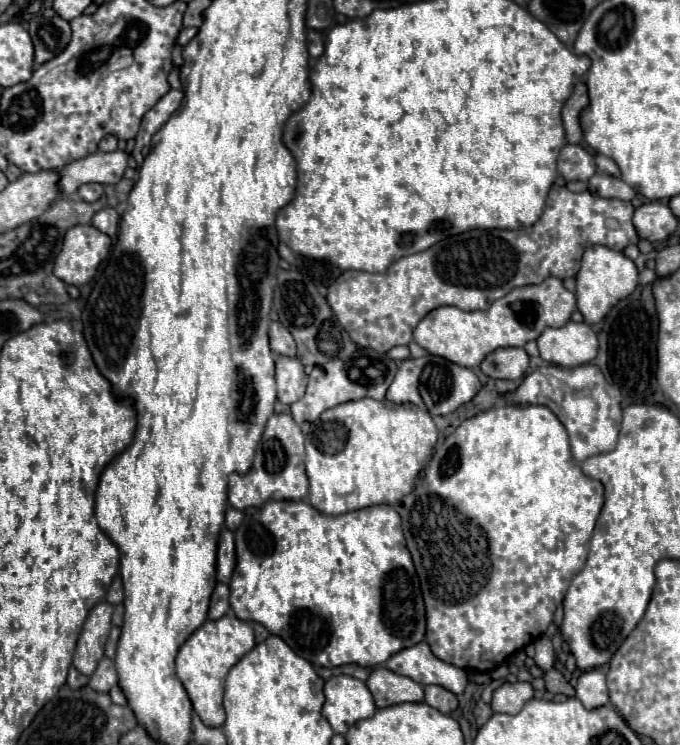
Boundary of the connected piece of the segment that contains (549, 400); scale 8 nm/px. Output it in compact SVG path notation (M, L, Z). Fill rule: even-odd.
M555 365L539 367L525 377L515 393L507 395L507 401L549 407L569 433L575 461L615 449L621 427L621 391L605 381L597 365L579 365L573 369Z

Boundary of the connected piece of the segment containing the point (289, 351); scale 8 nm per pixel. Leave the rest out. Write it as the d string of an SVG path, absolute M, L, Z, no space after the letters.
M279 321L271 323L271 327L269 327L269 343L271 351L277 355L295 357L295 353L297 353L295 341L291 339L291 333Z

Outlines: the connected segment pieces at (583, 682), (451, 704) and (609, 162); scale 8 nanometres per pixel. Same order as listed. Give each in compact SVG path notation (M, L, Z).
M591 669L591 671L581 673L575 689L577 689L577 699L587 709L595 709L595 707L609 703L605 675L601 673L601 669Z
M435 685L425 687L425 703L429 703L441 713L451 713L457 709L457 697L451 695L451 691L447 691L445 687L435 687Z
M595 155L595 164L599 171L603 171L603 173L607 173L607 175L615 175L615 177L621 175L617 163L615 163L613 159L605 157L605 155Z

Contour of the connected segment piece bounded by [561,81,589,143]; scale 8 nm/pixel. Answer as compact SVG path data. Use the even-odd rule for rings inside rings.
M579 81L575 85L573 95L567 99L565 107L563 107L563 127L567 133L567 143L579 143L583 139L583 131L579 125L579 115L581 111L589 105L589 95L587 95L587 85L583 81Z

